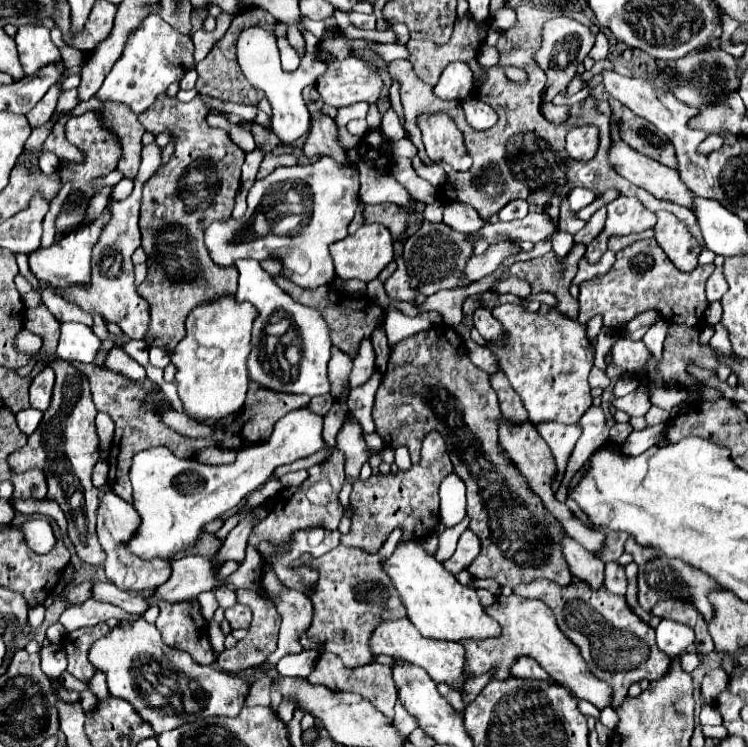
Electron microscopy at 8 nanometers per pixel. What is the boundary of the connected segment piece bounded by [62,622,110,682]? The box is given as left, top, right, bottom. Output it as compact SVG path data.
M102 622L96 624L92 628L78 628L74 632L68 632L64 636L62 648L66 652L68 658L68 672L72 676L76 676L82 682L90 682L94 676L94 666L88 662L88 648L90 644L94 644L94 640L106 636L110 632L110 628Z

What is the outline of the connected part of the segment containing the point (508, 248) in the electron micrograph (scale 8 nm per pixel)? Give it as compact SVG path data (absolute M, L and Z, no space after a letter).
M502 242L502 244L492 244L488 246L488 250L480 256L472 256L466 264L466 270L464 270L464 278L468 282L474 282L474 280L480 280L488 274L492 274L504 258L508 258L510 254L516 254L520 252L520 246L518 244L510 244L510 242Z

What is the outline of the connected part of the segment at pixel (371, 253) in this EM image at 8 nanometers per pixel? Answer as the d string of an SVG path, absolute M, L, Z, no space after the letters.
M364 224L362 228L356 230L356 234L346 236L344 240L338 240L330 244L330 256L334 260L336 276L342 280L362 280L370 282L374 280L394 258L394 248L392 248L392 236L382 224Z

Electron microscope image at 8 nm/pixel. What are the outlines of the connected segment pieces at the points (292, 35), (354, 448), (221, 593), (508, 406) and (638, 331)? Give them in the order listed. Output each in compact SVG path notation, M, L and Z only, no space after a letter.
M289 26L287 36L291 46L297 51L298 54L306 52L306 45L302 34L296 26Z
M348 416L344 422L344 428L338 434L338 448L346 454L346 476L354 484L360 476L360 468L366 460L370 460L370 454L366 450L366 442L362 438L360 424Z
M220 585L216 590L216 598L218 598L218 604L220 604L222 608L230 608L230 606L234 606L234 604L237 603L234 590L230 590L228 586Z
M504 372L492 374L490 382L492 382L492 388L498 394L504 418L510 420L510 422L526 422L528 420L528 412L526 412L526 408L524 408L524 404L520 400L520 396L512 390L512 386L510 386L508 378L504 376Z
M646 310L646 312L638 314L636 318L632 318L632 320L628 322L628 326L624 328L622 336L624 336L624 338L630 338L630 340L642 340L644 332L650 328L650 324L654 324L654 320L660 320L658 312Z

